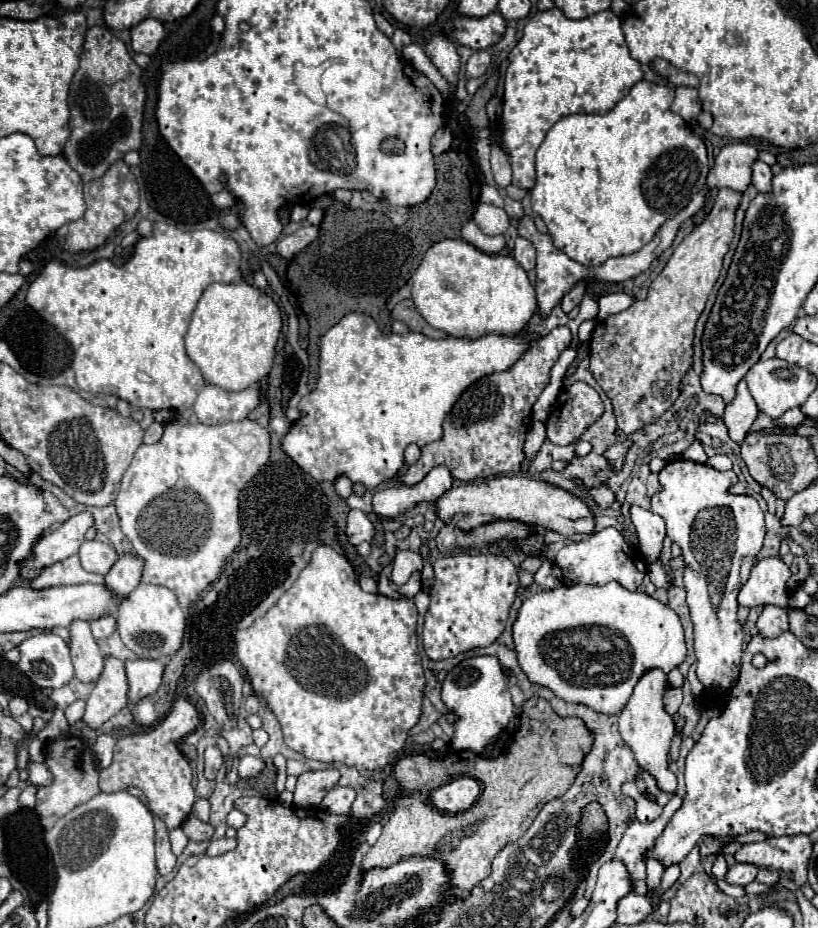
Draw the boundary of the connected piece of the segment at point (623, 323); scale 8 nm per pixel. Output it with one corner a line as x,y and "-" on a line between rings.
721,188
711,212
683,238
667,266
651,282
647,298
599,320
593,328
589,370
609,396
619,420
619,430
625,434
653,424
679,396
681,378
691,368
695,322
719,278
723,258
735,236
735,212
741,196
743,192

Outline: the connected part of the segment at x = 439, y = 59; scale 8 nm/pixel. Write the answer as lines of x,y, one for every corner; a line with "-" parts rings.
443,34
429,40
425,46
425,54
431,58
431,62
439,68
439,72
455,86
457,82
457,72
459,72
459,56
457,56
457,46
447,40

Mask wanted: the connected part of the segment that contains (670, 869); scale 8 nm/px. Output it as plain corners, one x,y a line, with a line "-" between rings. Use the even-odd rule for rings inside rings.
671,864
671,866
667,866
665,872
663,872
663,876
661,876
661,884
659,884
659,888
657,888
655,892
649,892
649,894
657,894
657,896
661,896
663,892
667,892
667,890
679,880
679,876
681,876
679,864

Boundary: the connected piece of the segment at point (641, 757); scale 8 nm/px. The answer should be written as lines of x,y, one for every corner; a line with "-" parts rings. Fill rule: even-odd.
649,670
639,684
635,686
627,708
619,714
619,734
623,742
633,750
635,760
643,770
647,770
655,780
657,786
663,792
675,794
677,792
677,778
669,770
667,756
669,756
669,746
675,736
675,720
671,714
665,712
663,706
663,690
665,690
665,680
667,676
661,670

